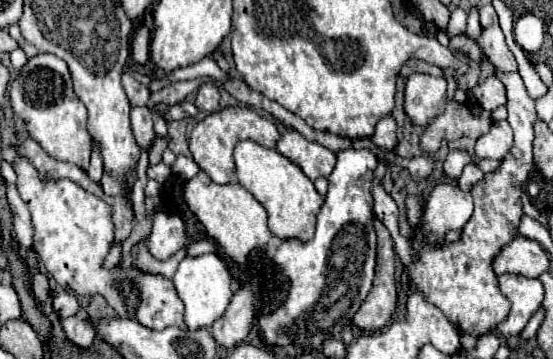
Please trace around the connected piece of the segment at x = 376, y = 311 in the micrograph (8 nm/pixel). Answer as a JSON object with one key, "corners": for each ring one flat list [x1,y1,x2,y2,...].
{"corners":[[374,220,378,234,378,260,374,286,368,298,362,302,360,310,354,314,352,324,362,330,380,330,384,328,396,308,396,278,394,278,394,242,390,232,380,220]]}

